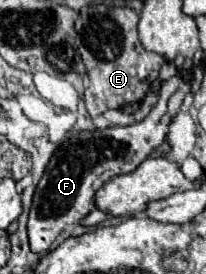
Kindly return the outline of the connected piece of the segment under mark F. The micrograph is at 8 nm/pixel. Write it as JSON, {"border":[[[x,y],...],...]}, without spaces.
{"border":[[[172,76],[162,84],[156,106],[142,122],[134,122],[130,126],[110,126],[104,130],[78,132],[76,136],[72,136],[70,140],[62,142],[56,148],[54,156],[50,158],[50,164],[46,166],[42,180],[36,186],[36,194],[30,210],[28,238],[30,238],[30,248],[34,252],[46,252],[54,242],[54,238],[66,226],[80,222],[84,216],[88,216],[94,210],[94,196],[108,180],[120,174],[134,172],[140,166],[140,162],[146,160],[150,152],[166,140],[168,124],[180,110],[182,100],[188,92],[190,92],[190,84],[184,82],[180,76]]]}

